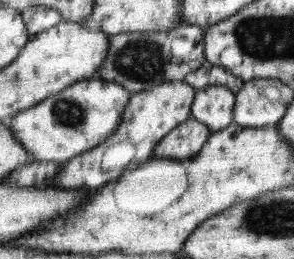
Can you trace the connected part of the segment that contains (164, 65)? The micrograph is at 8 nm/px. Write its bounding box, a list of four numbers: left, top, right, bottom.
[97,23,243,95]

